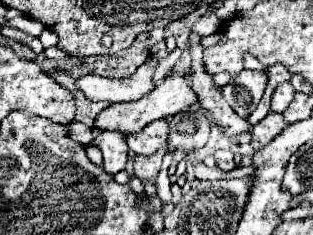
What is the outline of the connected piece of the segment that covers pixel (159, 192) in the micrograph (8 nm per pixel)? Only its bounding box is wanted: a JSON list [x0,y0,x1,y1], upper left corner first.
[156,154,172,204]

